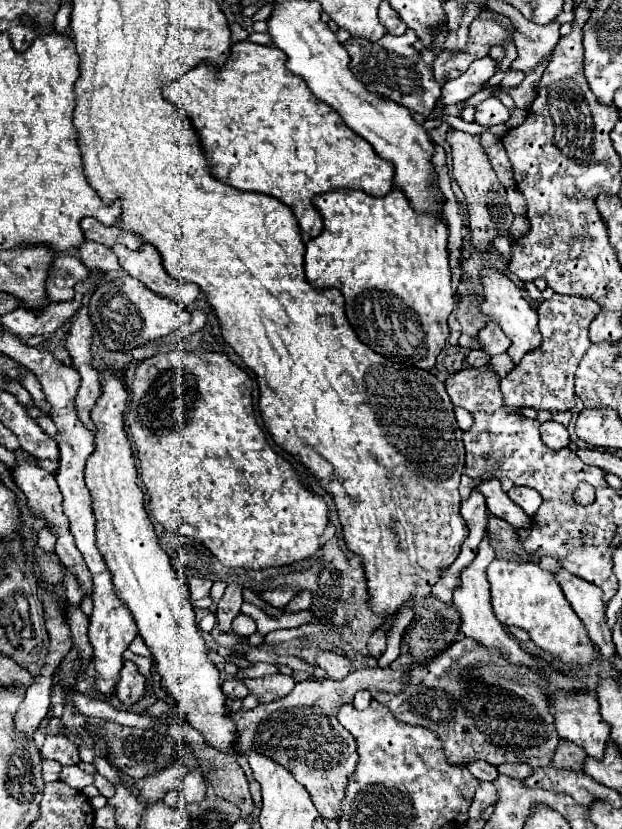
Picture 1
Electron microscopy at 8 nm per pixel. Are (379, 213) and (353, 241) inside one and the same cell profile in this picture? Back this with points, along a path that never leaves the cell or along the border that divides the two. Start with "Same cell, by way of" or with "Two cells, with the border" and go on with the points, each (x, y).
Same cell, by way of (359, 243)

